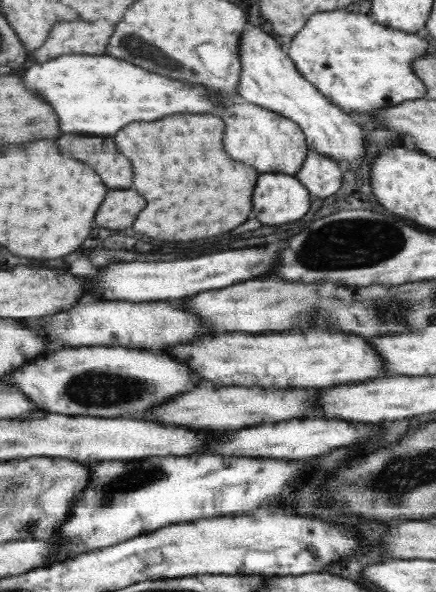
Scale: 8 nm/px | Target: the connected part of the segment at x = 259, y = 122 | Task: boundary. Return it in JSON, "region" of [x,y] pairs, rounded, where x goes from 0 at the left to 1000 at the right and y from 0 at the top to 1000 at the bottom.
{"region":[[[569,172],[534,176],[509,188],[518,198],[518,258],[541,272],[583,279],[594,294],[651,292],[677,296],[695,282],[709,260],[709,242],[690,213],[628,186]]]}

